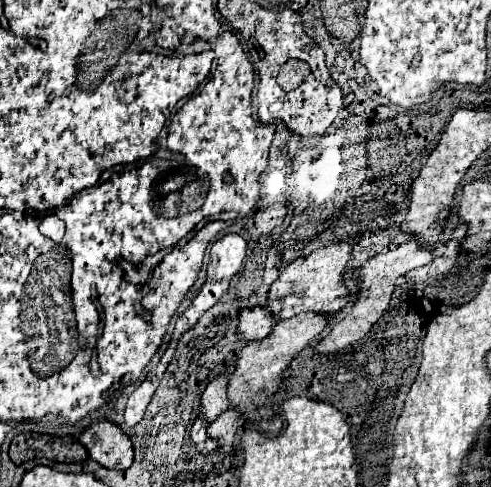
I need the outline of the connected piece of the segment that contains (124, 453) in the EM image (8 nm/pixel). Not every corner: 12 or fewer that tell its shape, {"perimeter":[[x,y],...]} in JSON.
{"perimeter":[[111,421],[79,433],[89,457],[107,469],[133,463],[131,439]]}

